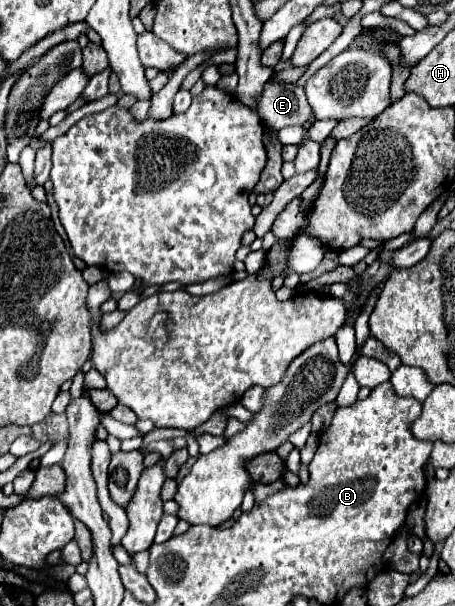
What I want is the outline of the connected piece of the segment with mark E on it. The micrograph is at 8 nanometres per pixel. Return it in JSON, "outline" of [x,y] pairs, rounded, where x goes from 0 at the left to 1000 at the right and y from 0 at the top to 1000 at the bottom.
{"outline":[[[602,129],[580,139],[571,162],[563,162],[563,182],[576,201],[602,215],[651,205],[664,208],[686,191],[668,145],[633,135],[611,135]]]}

